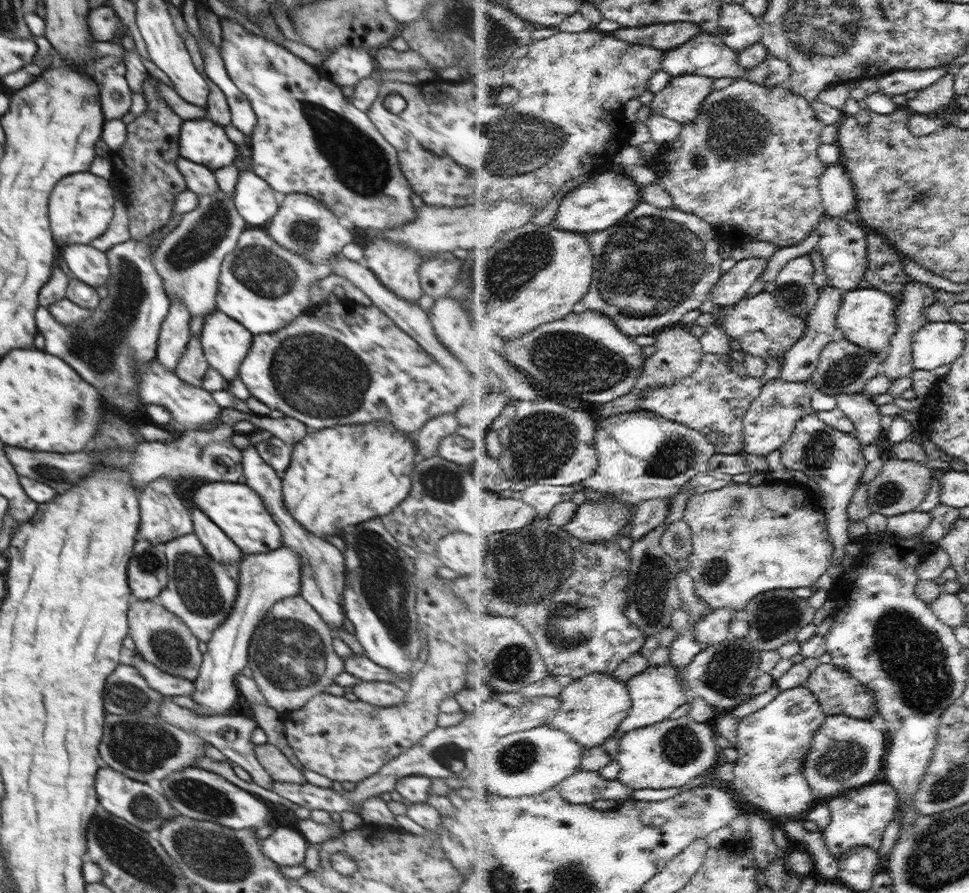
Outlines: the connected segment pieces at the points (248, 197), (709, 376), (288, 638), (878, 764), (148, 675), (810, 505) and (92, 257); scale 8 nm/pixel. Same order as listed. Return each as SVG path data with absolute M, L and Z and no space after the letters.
M240 171L234 185L233 199L240 216L256 227L268 222L278 211L278 202L268 183L254 171Z
M732 350L730 354L712 354L705 352L701 368L674 385L656 385L646 389L645 408L654 411L662 416L694 427L706 433L714 444L718 447L718 452L722 454L740 454L746 448L745 420L754 402L762 396L766 383L760 378L754 378L749 374L748 363L746 363L746 353L742 350Z
M300 594L278 599L267 612L266 618L253 633L248 647L249 667L253 672L254 682L265 696L266 702L279 714L286 710L302 708L306 702L318 693L334 684L336 676L344 672L344 663L332 647L334 635L326 622L319 616L310 603Z
M847 714L829 715L824 726L814 737L814 746L806 759L806 777L814 788L818 803L860 790L866 784L875 784L884 768L888 752L888 731L878 730L868 719Z
M124 646L121 650L120 662L138 669L138 672L146 679L148 685L164 696L190 697L196 690L196 685L194 685L193 681L168 674L156 668L154 664L146 662L142 656L138 656L137 652L133 652Z
M786 480L785 482L779 483L766 482L765 485L757 486L752 486L752 484L747 483L735 484L732 482L722 489L696 494L689 499L686 520L692 526L695 547L694 554L688 559L690 563L689 574L696 581L696 593L704 601L708 601L714 611L724 607L736 609L736 612L744 611L750 605L750 601L767 590L797 589L802 587L812 587L812 589L818 590L817 584L820 576L824 576L832 568L834 561L836 561L837 547L832 542L831 533L829 532L829 519L827 518L826 506L822 504L820 496L815 497L815 494L811 494L805 488L799 486L794 480Z
M66 244L62 258L70 268L72 278L84 282L87 286L104 287L110 278L110 263L105 252L92 245Z

